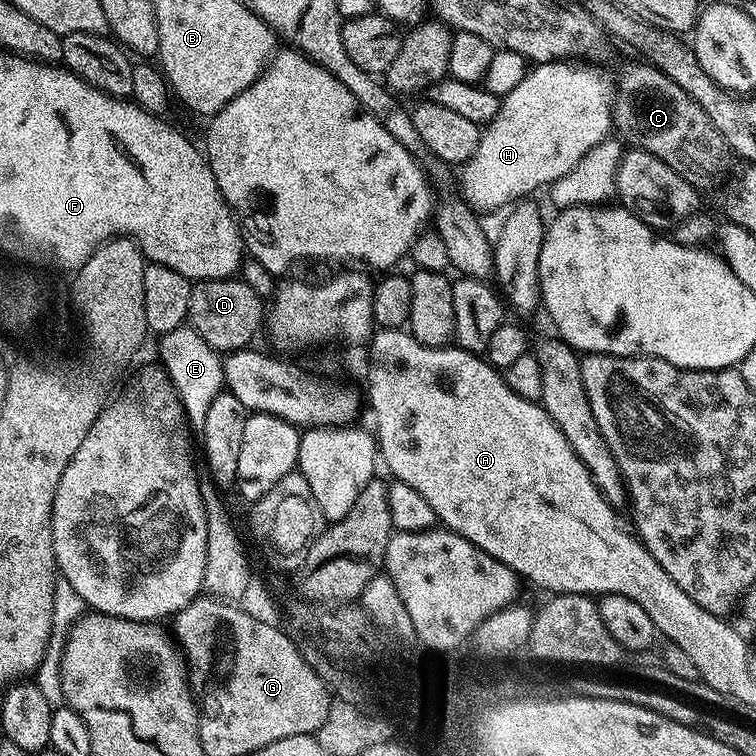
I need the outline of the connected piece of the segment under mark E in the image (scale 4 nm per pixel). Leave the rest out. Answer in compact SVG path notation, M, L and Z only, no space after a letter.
M181 326L163 333L160 340L160 360L164 363L163 375L176 391L189 425L203 425L210 402L225 391L224 362L221 353L211 348L191 326Z

